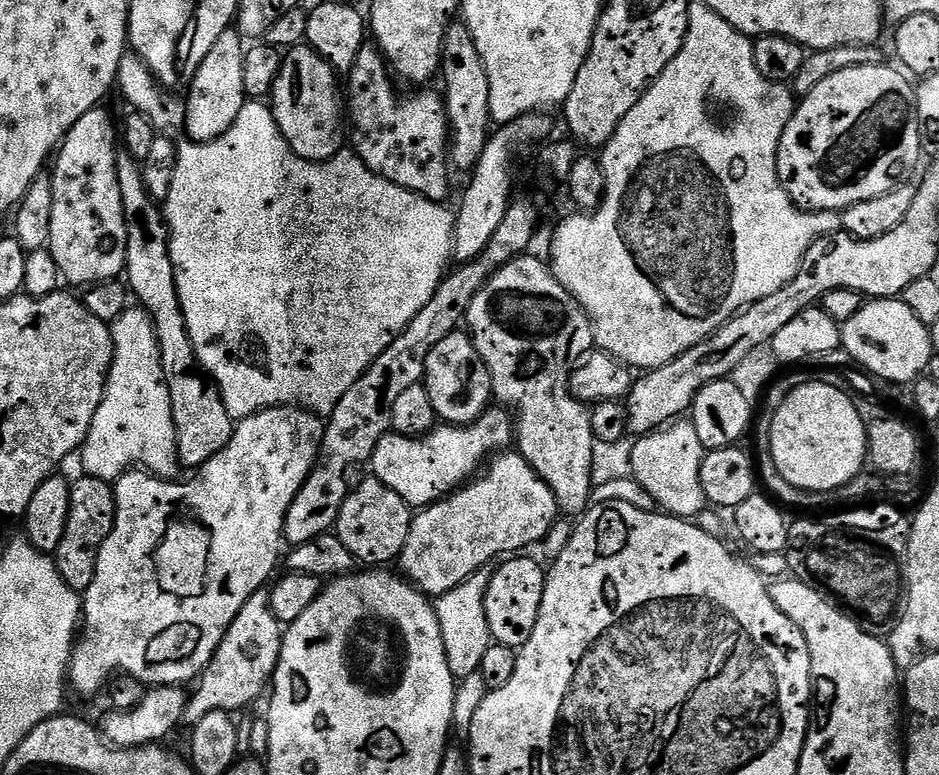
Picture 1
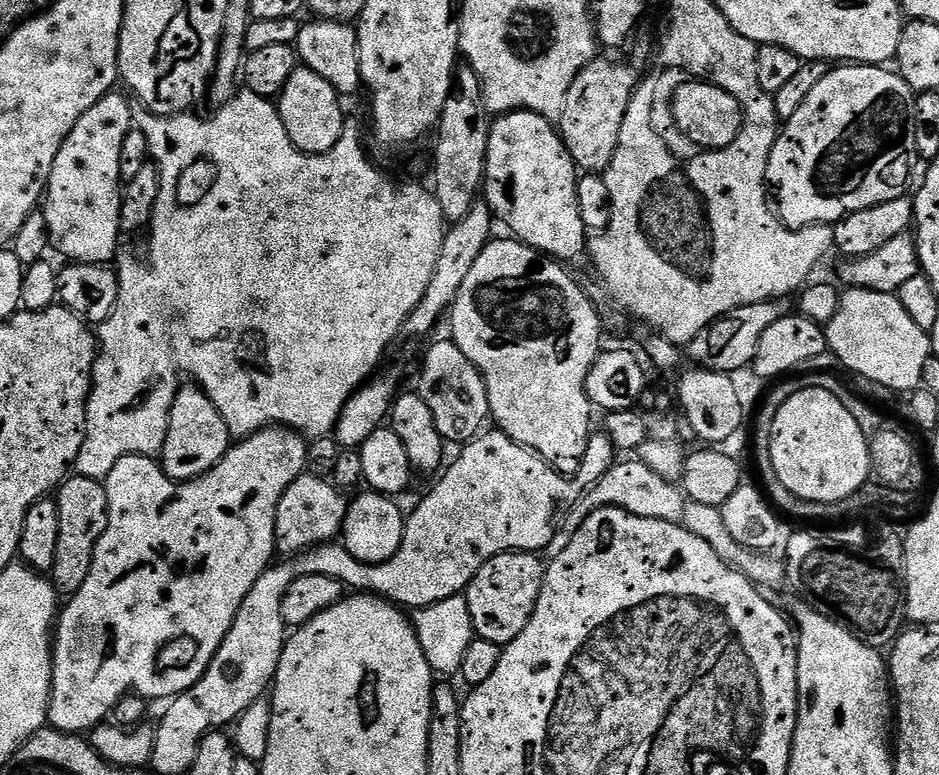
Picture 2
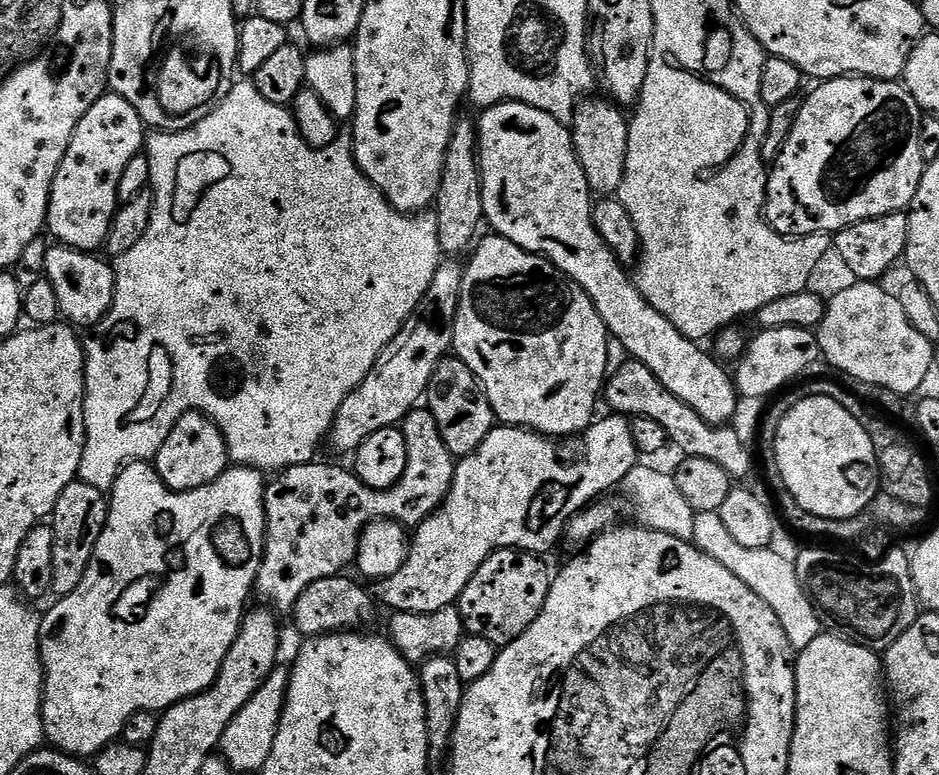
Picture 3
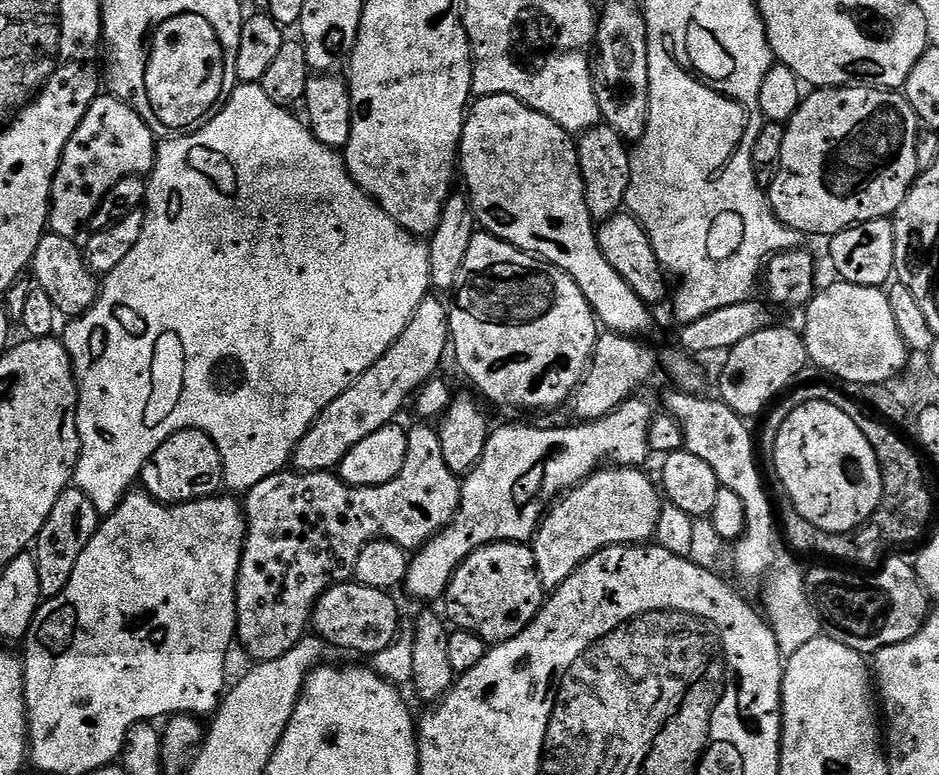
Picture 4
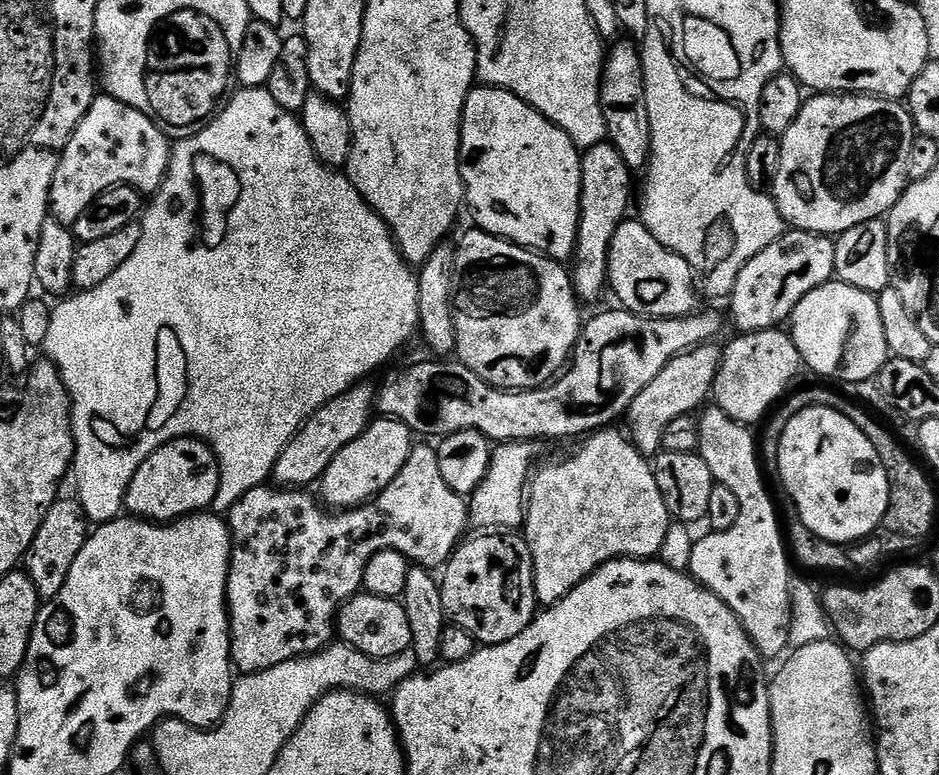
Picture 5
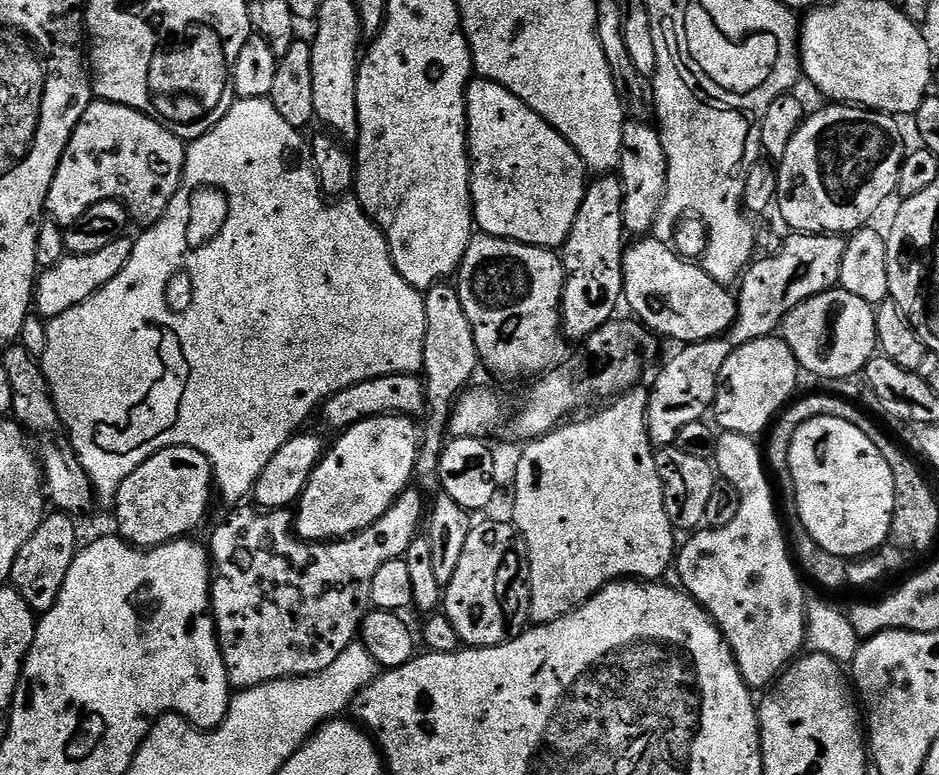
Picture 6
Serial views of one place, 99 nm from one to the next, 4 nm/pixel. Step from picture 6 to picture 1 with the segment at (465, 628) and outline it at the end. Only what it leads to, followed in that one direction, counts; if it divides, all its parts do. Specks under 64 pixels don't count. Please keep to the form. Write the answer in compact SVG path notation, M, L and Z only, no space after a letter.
M528 554L505 559L501 563L505 564L492 572L488 583L484 599L486 622L490 626L493 641L507 648L519 650L523 644L530 642L530 634L534 634L534 622L538 622L538 610L542 606L546 568L539 559L536 560L531 560Z

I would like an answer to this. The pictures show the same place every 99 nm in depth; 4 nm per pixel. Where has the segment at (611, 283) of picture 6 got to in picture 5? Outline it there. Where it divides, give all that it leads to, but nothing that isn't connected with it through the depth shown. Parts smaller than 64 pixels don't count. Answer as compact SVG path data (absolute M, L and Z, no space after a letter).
M605 142L587 149L583 153L580 165L582 166L582 194L580 195L580 229L578 230L578 238L576 239L576 251L574 253L574 265L571 269L570 275L572 277L572 287L576 290L576 299L583 302L585 305L596 304L603 298L604 292L606 296L606 289L609 287L608 283L608 255L610 254L610 242L614 238L614 230L618 230L620 223L629 215L628 203L633 203L634 200L634 188L632 192L632 176L634 176L633 169L626 166L626 162L622 162L622 154L618 154L618 150L610 142Z

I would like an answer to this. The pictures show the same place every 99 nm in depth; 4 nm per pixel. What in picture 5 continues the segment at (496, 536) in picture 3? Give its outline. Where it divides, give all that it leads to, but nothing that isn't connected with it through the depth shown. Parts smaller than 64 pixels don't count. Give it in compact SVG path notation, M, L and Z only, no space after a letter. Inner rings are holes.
M715 343L704 344L685 356L674 358L666 370L662 370L662 374L658 374L658 378L654 378L654 382L650 382L650 386L646 386L638 398L634 398L626 413L626 420L632 423L632 443L646 458L654 458L662 450L662 434L666 434L666 426L670 426L674 418L693 415L709 403L722 355L721 349L716 347ZM532 442L501 444L492 453L490 470L474 490L468 505L468 522L476 530L516 530L524 523L526 489L533 475L532 463L536 460L537 445Z

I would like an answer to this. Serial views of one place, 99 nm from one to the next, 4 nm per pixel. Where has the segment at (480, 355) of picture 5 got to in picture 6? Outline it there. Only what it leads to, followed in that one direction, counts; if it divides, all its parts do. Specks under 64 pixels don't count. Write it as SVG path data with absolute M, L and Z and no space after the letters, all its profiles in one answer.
M487 234L473 235L468 244L466 254L460 263L460 271L454 277L454 287L458 298L462 302L462 310L466 312L466 318L470 322L470 330L474 332L474 346L480 355L481 365L489 368L496 376L532 376L543 373L553 363L552 351L556 348L556 339L562 336L562 321L560 319L560 299L564 289L564 262L553 249L535 248L532 244L519 244L517 240L505 240L499 236Z

